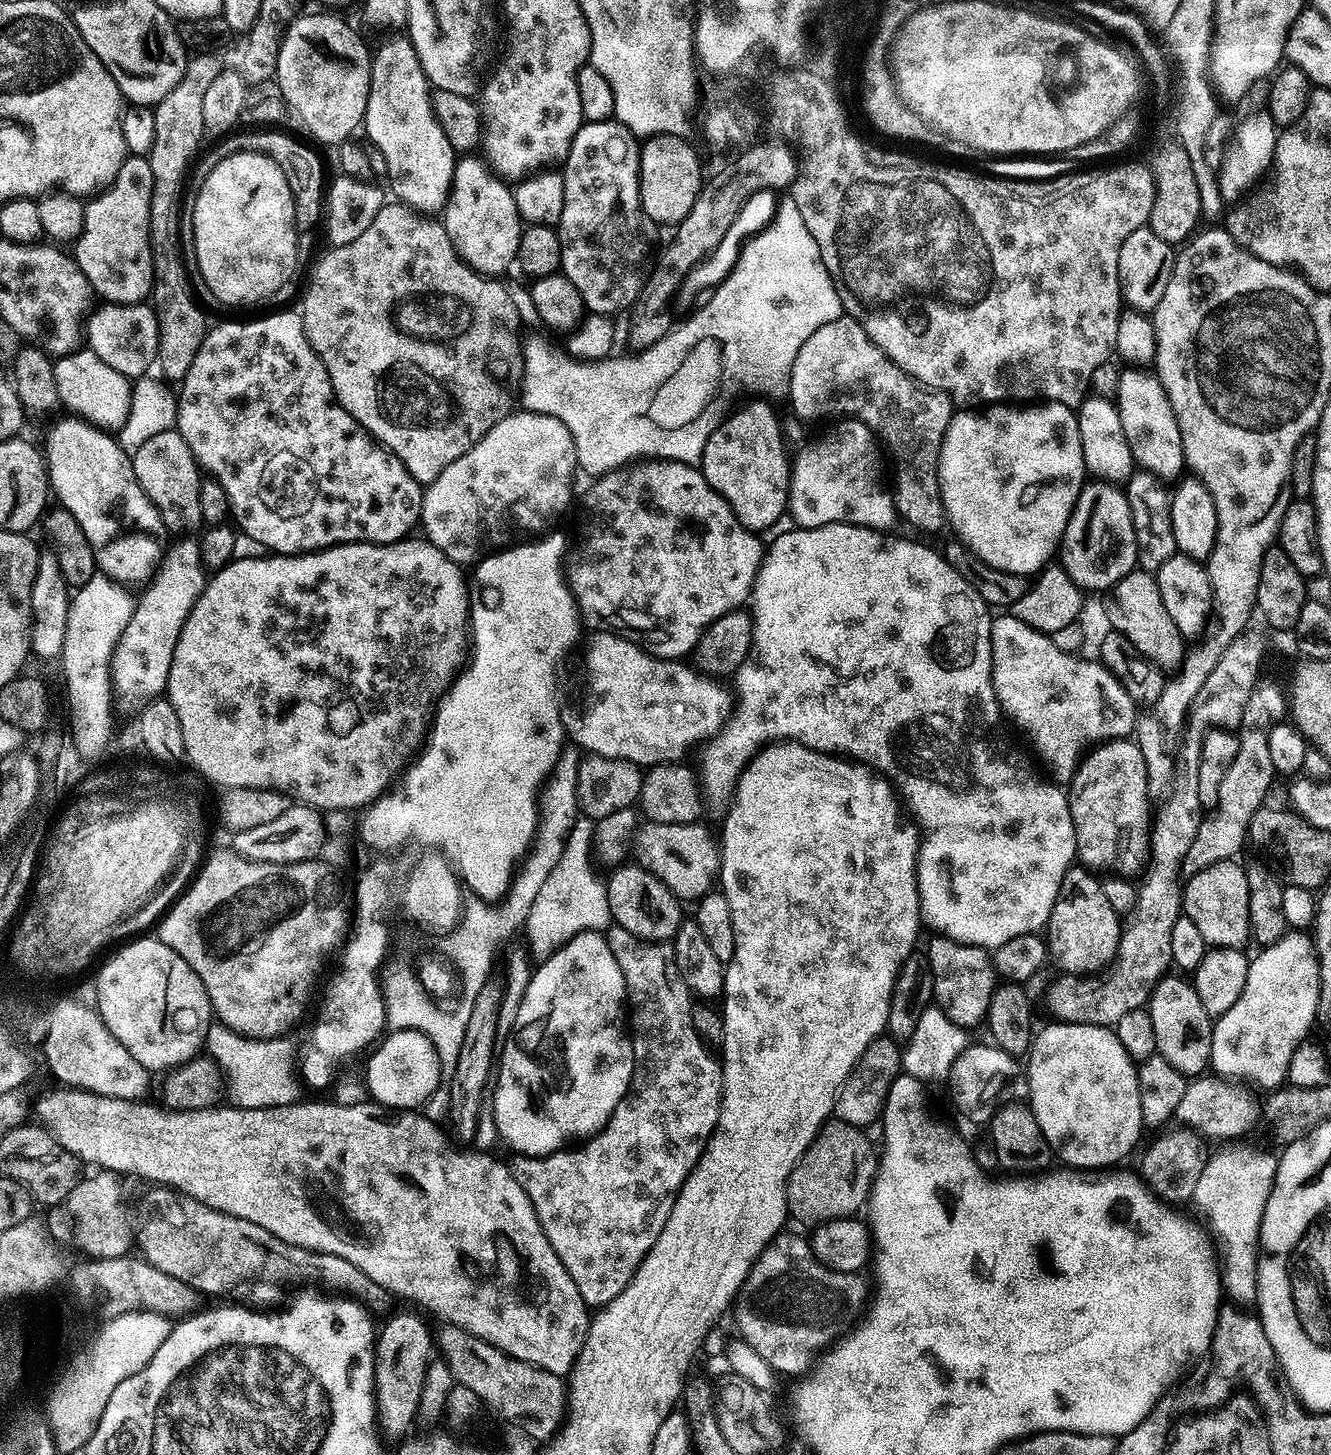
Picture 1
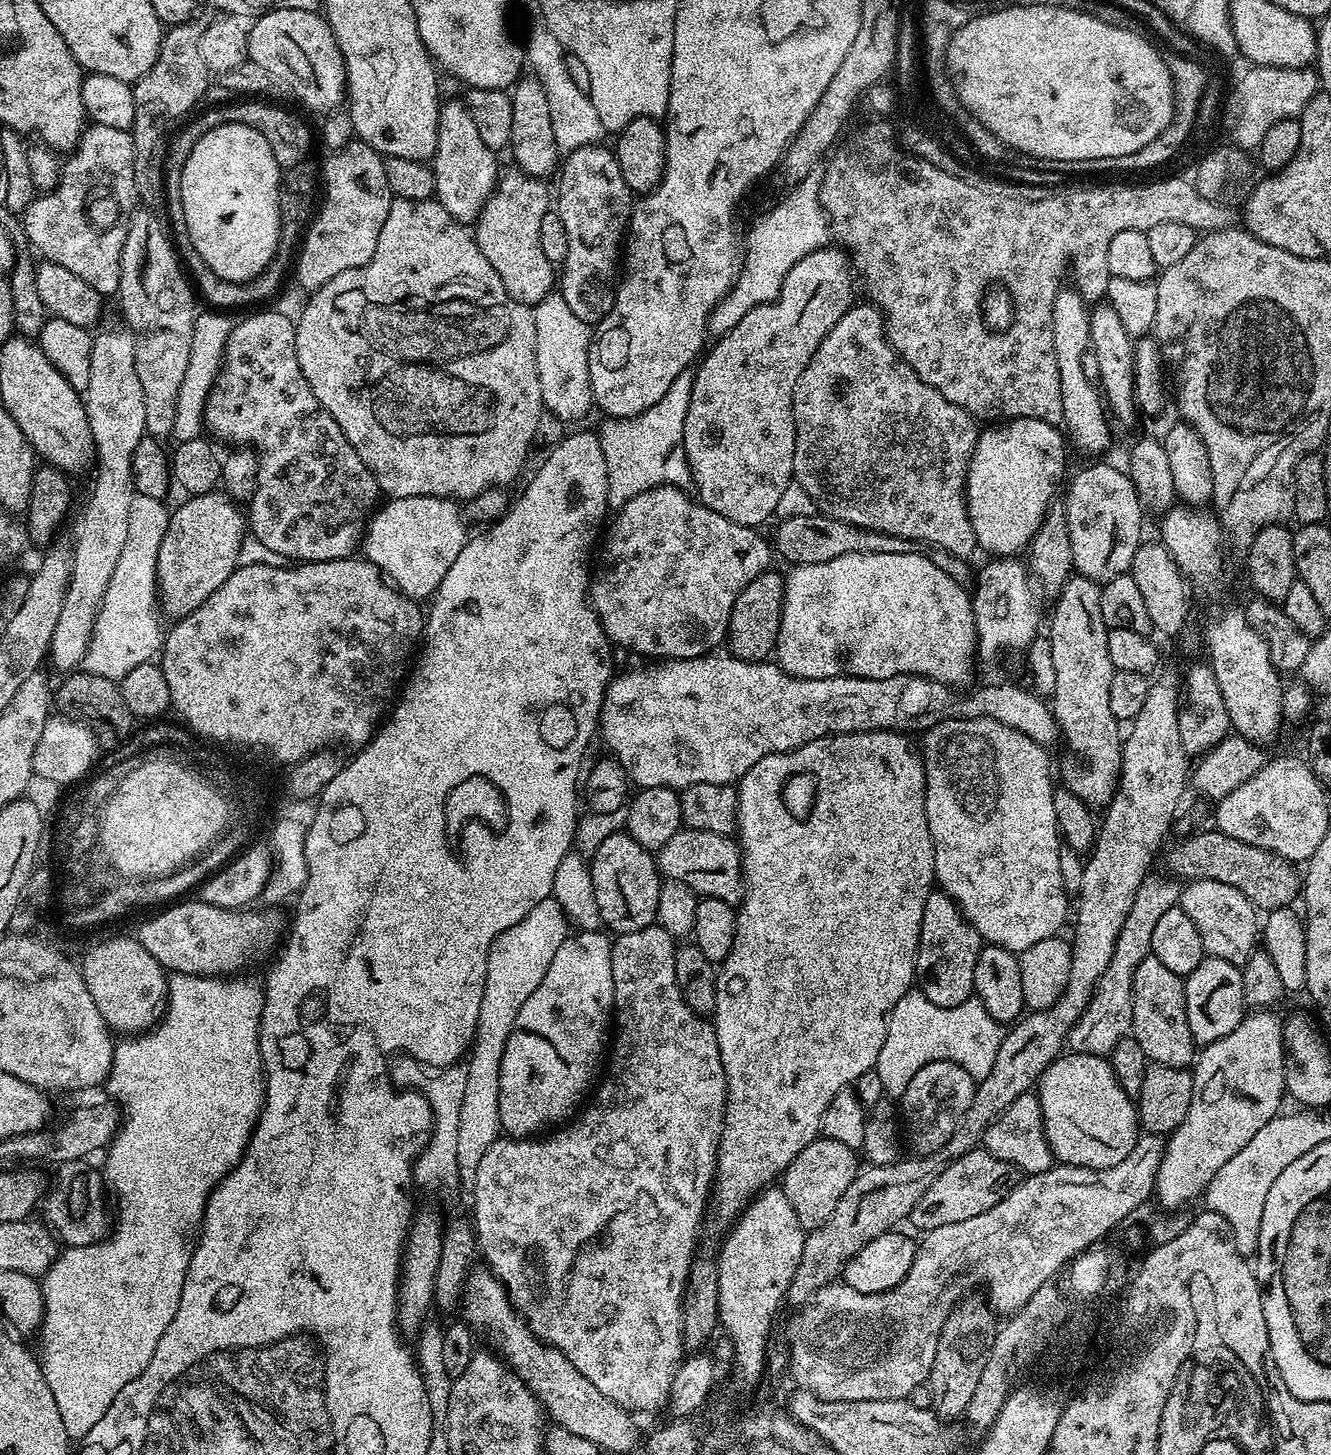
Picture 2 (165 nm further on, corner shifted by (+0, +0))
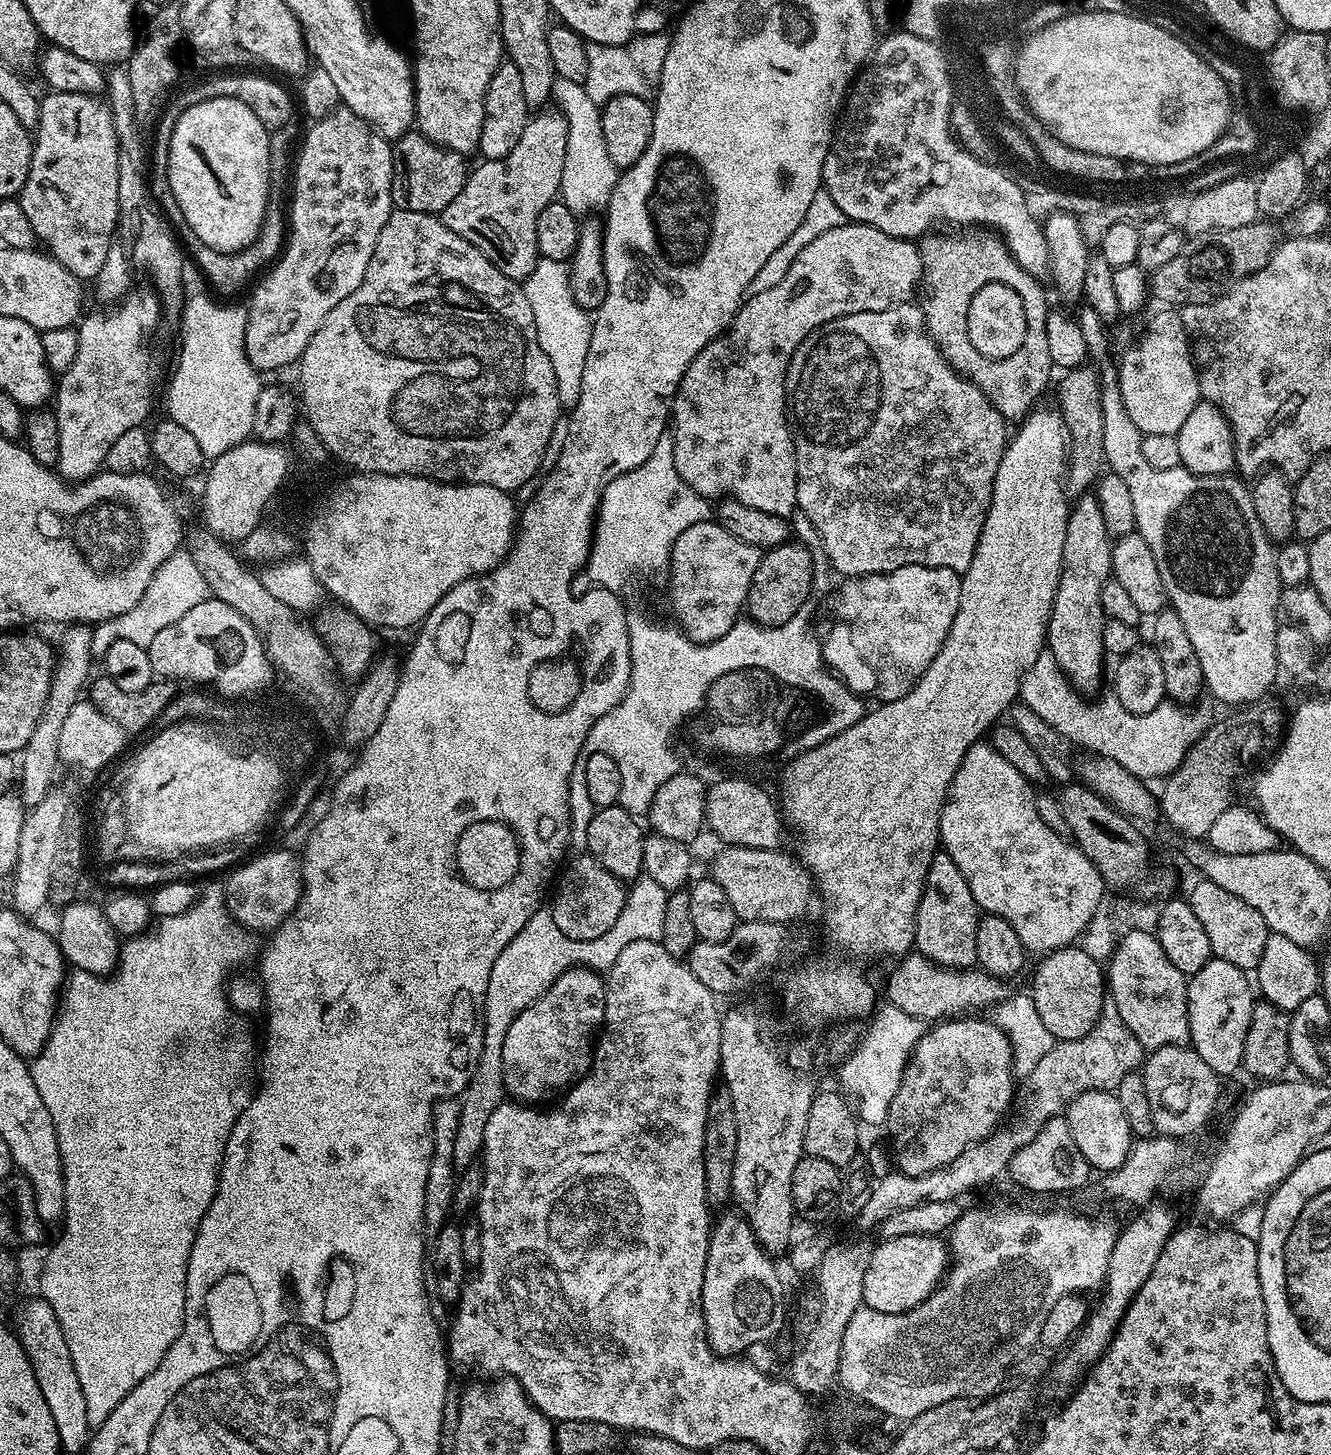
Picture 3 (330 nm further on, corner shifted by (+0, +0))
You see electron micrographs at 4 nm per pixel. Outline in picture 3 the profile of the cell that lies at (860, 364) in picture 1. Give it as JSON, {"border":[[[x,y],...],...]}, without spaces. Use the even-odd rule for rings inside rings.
{"border":[[[919,303],[893,304],[881,312],[855,312],[818,326],[790,358],[784,394],[793,431],[792,444],[796,447],[796,506],[801,513],[804,511],[813,530],[824,539],[824,552],[841,572],[841,577],[873,576],[879,572],[893,572],[902,566],[949,568],[961,574],[967,570],[990,510],[994,478],[1004,449],[1008,447],[1010,428],[990,398],[986,398],[974,382],[960,375],[940,353],[940,347],[924,324],[924,311]]]}

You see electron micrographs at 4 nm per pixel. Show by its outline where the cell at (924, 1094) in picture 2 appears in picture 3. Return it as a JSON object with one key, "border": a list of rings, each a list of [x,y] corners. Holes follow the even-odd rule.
{"border":[[[948,1018],[933,1023],[908,1059],[886,1121],[888,1140],[892,1143],[890,1156],[896,1159],[895,1167],[901,1172],[921,1176],[945,1168],[970,1146],[985,1140],[1003,1125],[1012,1108],[1012,1099],[1015,1096],[1017,1099],[1018,1084],[1012,1071],[1012,1047],[1008,1035],[989,1019],[968,1019],[972,1018]]]}

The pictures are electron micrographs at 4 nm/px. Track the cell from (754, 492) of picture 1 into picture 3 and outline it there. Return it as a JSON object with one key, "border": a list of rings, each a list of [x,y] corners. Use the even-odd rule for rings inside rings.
{"border":[[[841,222],[826,234],[818,234],[794,262],[790,262],[790,270],[786,270],[786,278],[778,282],[778,286],[770,286],[770,290],[762,290],[762,294],[748,296],[740,305],[740,310],[732,320],[732,327],[723,332],[704,347],[690,362],[682,382],[676,387],[676,395],[670,401],[670,435],[674,441],[674,466],[678,474],[687,482],[693,490],[705,498],[731,498],[738,502],[746,502],[746,506],[754,506],[754,510],[766,510],[775,516],[791,517],[791,512],[797,511],[796,506],[796,447],[792,444],[793,431],[790,427],[790,417],[786,407],[784,383],[790,366],[790,358],[798,350],[798,346],[809,336],[814,329],[830,322],[834,318],[849,316],[855,312],[881,312],[891,308],[893,304],[902,304],[913,299],[914,293],[919,289],[924,274],[924,263],[920,257],[920,249],[913,241],[899,240],[896,236],[882,234],[869,224],[854,224]]]}

